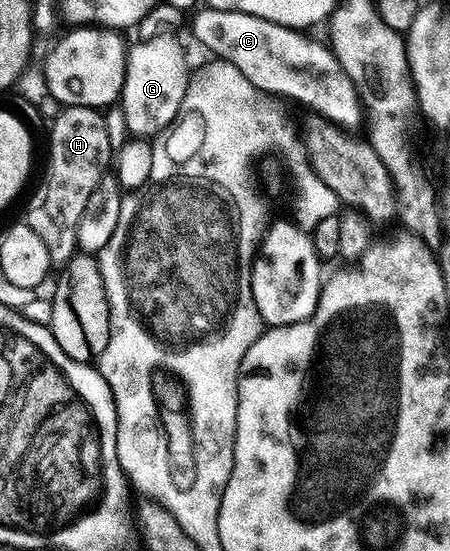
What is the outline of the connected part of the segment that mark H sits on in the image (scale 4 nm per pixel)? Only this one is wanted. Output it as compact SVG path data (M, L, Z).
M67 105L60 110L62 113L58 115L57 122L53 125L53 130L49 133L49 170L45 173L45 182L38 187L33 193L33 198L29 201L29 210L26 211L24 220L31 227L31 231L35 231L35 235L39 235L39 239L43 239L43 247L47 247L47 255L50 262L54 266L63 267L78 252L77 232L79 231L80 219L83 218L83 211L86 210L87 201L91 198L91 193L100 185L100 179L107 173L111 165L111 153L109 157L109 133L105 130L105 117L100 108L91 106L73 106Z

